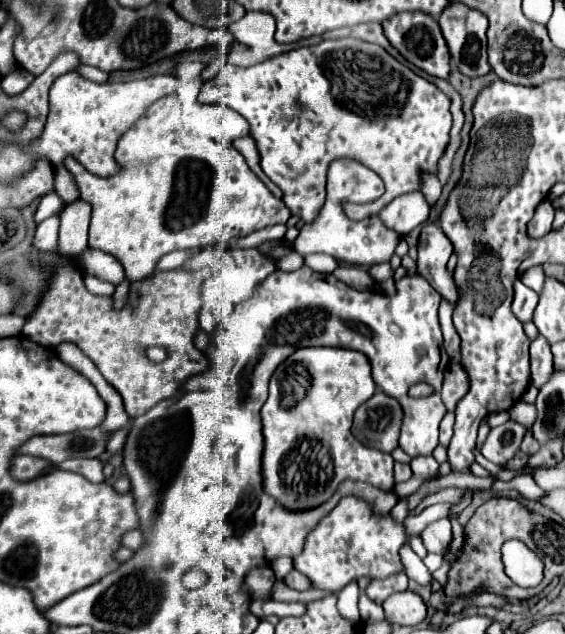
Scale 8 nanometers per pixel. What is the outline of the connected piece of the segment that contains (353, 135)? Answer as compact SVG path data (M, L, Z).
M352 37L326 39L318 45L268 57L268 61L249 67L239 67L227 60L224 69L204 83L198 101L224 103L248 121L250 137L260 149L260 167L282 189L282 199L292 215L298 215L304 223L312 221L326 201L326 175L334 159L354 159L378 173L386 185L386 191L378 201L368 205L350 203L346 207L346 215L352 217L352 221L360 221L378 215L380 209L398 195L418 191L420 169L436 171L436 163L448 145L452 127L450 99L436 85L424 85L424 81L418 81L414 71L402 63L396 63L392 69L392 55L388 55L386 49Z

